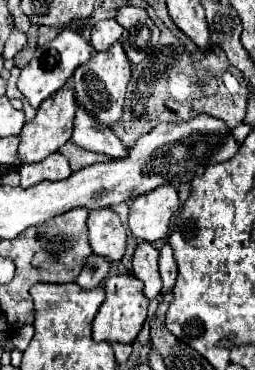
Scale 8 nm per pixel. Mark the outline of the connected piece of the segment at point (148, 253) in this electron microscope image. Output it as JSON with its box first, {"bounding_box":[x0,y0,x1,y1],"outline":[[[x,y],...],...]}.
{"bounding_box":[132,242,162,300],"outline":[[[140,242],[132,256],[132,274],[144,282],[144,296],[148,300],[156,298],[162,288],[158,272],[158,248],[150,242]]]}

